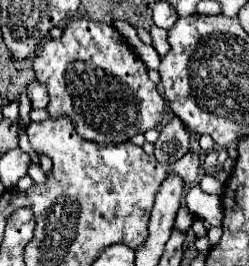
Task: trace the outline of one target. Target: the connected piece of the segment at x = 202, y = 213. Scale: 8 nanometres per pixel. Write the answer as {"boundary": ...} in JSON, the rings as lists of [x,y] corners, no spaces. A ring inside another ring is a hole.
{"boundary":[[[194,184],[188,190],[186,206],[194,216],[198,216],[202,220],[208,220],[211,226],[222,225],[222,202],[220,202],[220,196],[204,192],[198,184]]]}

